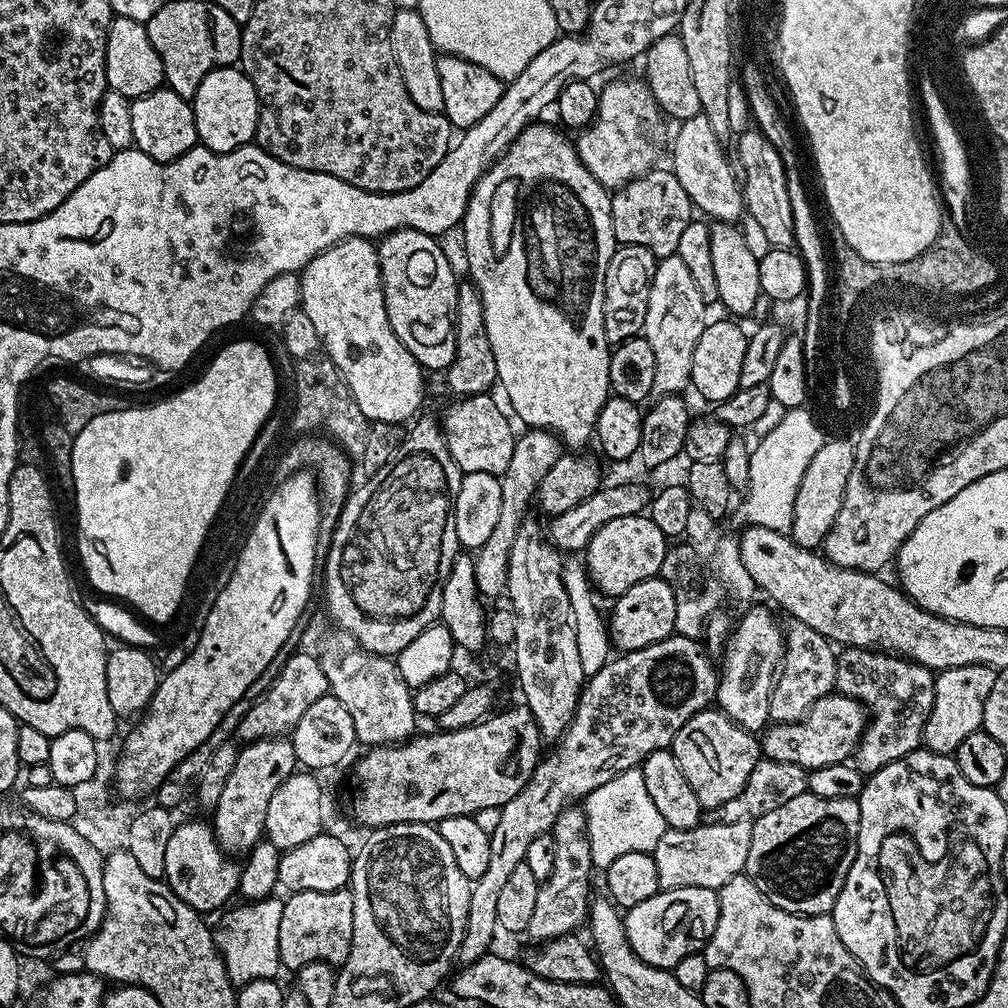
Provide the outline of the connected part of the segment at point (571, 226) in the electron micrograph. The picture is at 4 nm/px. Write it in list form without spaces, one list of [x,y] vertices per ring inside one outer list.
[[[537,122],[535,124],[529,124],[527,128],[522,130],[522,134],[518,134],[516,141],[508,147],[506,151],[500,156],[496,157],[496,160],[492,165],[484,171],[482,178],[474,186],[474,190],[470,194],[468,199],[468,205],[464,211],[464,218],[462,221],[462,229],[464,228],[464,256],[468,259],[468,272],[470,275],[471,283],[475,284],[478,294],[482,298],[482,314],[484,315],[484,321],[486,322],[486,338],[490,338],[490,350],[494,350],[494,366],[496,367],[496,378],[499,387],[504,387],[504,396],[508,399],[507,407],[514,413],[516,411],[515,419],[521,420],[524,426],[528,428],[543,428],[545,432],[552,433],[561,445],[568,450],[580,450],[587,440],[593,439],[596,431],[596,423],[598,422],[598,414],[602,410],[602,406],[608,401],[610,395],[610,358],[612,357],[612,348],[606,338],[606,326],[602,322],[602,302],[604,301],[604,283],[606,282],[606,266],[610,266],[610,258],[616,253],[618,247],[616,239],[614,238],[614,226],[610,222],[610,206],[612,205],[612,197],[609,189],[603,188],[598,182],[598,178],[594,178],[594,174],[590,174],[590,170],[586,165],[580,161],[580,155],[576,153],[576,145],[571,139],[567,140],[563,136],[565,133],[561,131],[559,127],[551,128],[550,125],[544,124],[545,122]]]

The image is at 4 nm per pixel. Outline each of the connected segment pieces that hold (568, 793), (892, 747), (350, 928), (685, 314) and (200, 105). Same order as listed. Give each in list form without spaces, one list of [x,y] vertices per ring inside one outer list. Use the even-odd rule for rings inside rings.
[[[673,634],[667,636],[662,642],[654,642],[650,646],[646,646],[642,650],[634,650],[617,655],[615,658],[609,659],[606,666],[602,666],[602,670],[598,670],[598,674],[587,677],[584,689],[580,692],[580,701],[576,707],[574,718],[570,722],[570,726],[564,731],[564,735],[560,737],[556,748],[552,753],[545,755],[541,759],[540,764],[534,770],[534,774],[530,778],[530,782],[518,794],[514,794],[514,798],[510,798],[510,802],[506,802],[500,809],[500,817],[498,818],[498,826],[494,826],[494,830],[490,833],[490,862],[486,865],[486,870],[482,873],[482,878],[478,878],[472,885],[472,893],[470,894],[470,910],[466,918],[466,930],[464,937],[460,943],[460,954],[458,957],[461,965],[474,962],[478,958],[489,955],[492,939],[498,936],[498,897],[502,895],[502,886],[510,878],[510,873],[514,871],[520,864],[524,863],[526,858],[526,849],[530,847],[530,842],[534,842],[534,838],[549,835],[554,826],[554,822],[558,818],[558,814],[563,808],[569,807],[573,802],[583,801],[585,796],[589,796],[598,786],[606,786],[606,782],[610,782],[610,778],[614,778],[618,774],[622,774],[631,768],[638,768],[644,763],[650,754],[654,754],[654,750],[659,748],[668,748],[671,745],[674,734],[678,734],[678,730],[682,730],[682,726],[686,726],[686,722],[690,722],[690,718],[694,714],[698,714],[704,708],[709,707],[716,698],[716,686],[718,683],[718,670],[712,666],[712,660],[707,656],[705,645],[699,639],[690,636],[681,636]]]
[[[844,648],[837,655],[835,691],[854,698],[870,713],[854,753],[854,763],[861,772],[876,772],[921,747],[926,718],[934,706],[935,685],[931,668],[902,656],[870,648]]]
[[[348,888],[333,892],[302,890],[293,892],[284,900],[282,922],[278,925],[278,954],[285,969],[295,970],[310,962],[326,962],[333,966],[343,964],[350,954],[354,934],[354,902]]]
[[[674,256],[663,257],[654,270],[654,282],[650,286],[650,302],[646,306],[646,322],[642,335],[654,349],[654,386],[652,396],[659,398],[669,394],[680,394],[692,383],[692,367],[694,366],[694,346],[698,346],[698,338],[702,338],[702,330],[706,323],[704,317],[706,305],[702,294],[698,294],[698,285],[682,258]]]
[[[239,67],[210,70],[210,74],[202,78],[190,103],[194,110],[196,138],[203,147],[212,152],[233,152],[235,148],[253,143],[260,103],[254,82],[250,82],[248,75]]]

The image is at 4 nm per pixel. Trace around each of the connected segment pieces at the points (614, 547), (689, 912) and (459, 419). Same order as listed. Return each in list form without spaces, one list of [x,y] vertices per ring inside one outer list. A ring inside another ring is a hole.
[[[627,516],[614,518],[614,522],[606,522],[606,526],[597,530],[590,538],[582,560],[589,581],[597,589],[600,587],[609,598],[615,598],[626,594],[630,586],[638,586],[638,582],[646,582],[651,576],[660,576],[669,547],[669,537],[654,526],[651,516]]]
[[[690,886],[678,890],[665,888],[654,898],[638,902],[638,906],[623,913],[626,938],[634,954],[650,966],[672,970],[682,958],[695,952],[703,953],[710,934],[714,934],[714,926],[718,926],[719,901],[717,889]]]
[[[481,394],[453,399],[453,404],[442,415],[444,441],[450,450],[450,458],[454,458],[461,473],[481,471],[501,477],[506,466],[510,466],[510,454],[514,454],[517,433],[512,432],[513,421],[509,413],[503,407],[500,409],[490,397]]]

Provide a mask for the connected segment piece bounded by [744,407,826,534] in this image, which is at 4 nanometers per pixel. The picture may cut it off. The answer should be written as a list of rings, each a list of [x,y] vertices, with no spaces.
[[[807,407],[787,409],[785,417],[781,422],[765,436],[759,437],[755,442],[756,446],[751,449],[750,478],[749,486],[746,491],[748,499],[748,516],[752,516],[752,524],[766,526],[766,530],[778,530],[785,534],[791,533],[792,523],[794,522],[794,498],[798,498],[798,486],[802,486],[802,474],[806,474],[806,466],[810,466],[814,454],[822,450],[826,433],[820,429],[820,424],[808,413]]]

